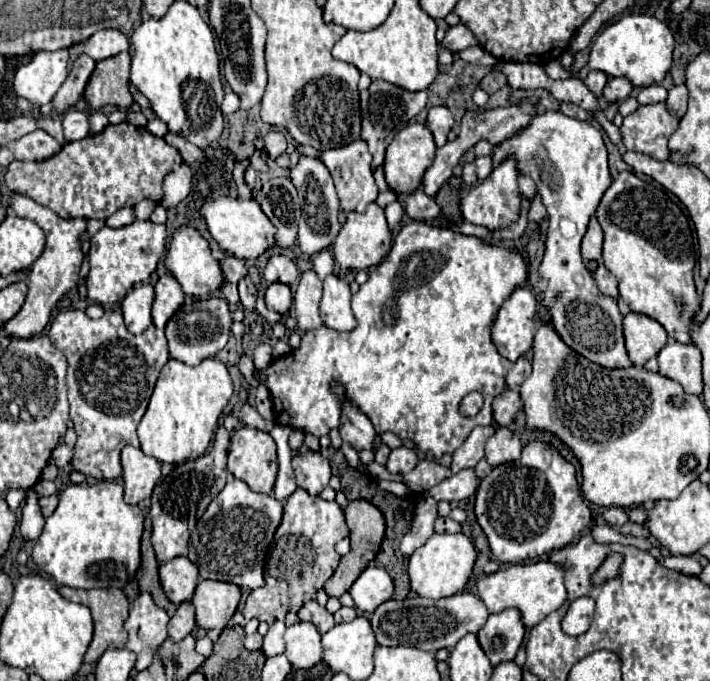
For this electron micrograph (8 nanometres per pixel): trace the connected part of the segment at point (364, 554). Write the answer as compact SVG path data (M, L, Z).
M355 499L345 507L345 517L347 517L347 525L349 525L349 531L351 531L351 535L349 535L351 551L349 551L349 555L345 555L341 559L333 577L323 585L323 589L327 591L329 597L341 597L353 585L353 581L365 571L369 561L377 555L381 541L385 537L385 517L373 503L369 503L365 499Z

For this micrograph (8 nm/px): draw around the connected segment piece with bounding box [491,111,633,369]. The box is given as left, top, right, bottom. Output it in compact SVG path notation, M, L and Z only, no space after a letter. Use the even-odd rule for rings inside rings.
M545 111L535 115L529 125L495 145L491 151L493 165L499 165L509 157L515 159L519 173L529 175L535 181L537 193L551 219L545 257L539 267L539 275L547 283L543 299L545 313L561 339L579 355L609 369L631 367L633 363L627 355L621 329L623 315L619 313L615 299L597 289L595 279L585 269L581 257L581 239L587 231L587 223L613 181L601 131L591 123L567 117L561 111Z

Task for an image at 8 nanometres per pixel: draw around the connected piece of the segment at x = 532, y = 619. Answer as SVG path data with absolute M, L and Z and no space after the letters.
M539 559L535 563L509 565L491 575L483 575L477 583L477 595L483 599L489 613L499 613L509 607L519 609L523 615L523 623L527 625L527 629L531 629L565 603L567 589L563 585L563 579L565 579L563 565L549 559Z

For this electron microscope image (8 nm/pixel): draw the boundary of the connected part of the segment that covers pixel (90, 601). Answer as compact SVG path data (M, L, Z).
M57 587L57 591L75 603L83 603L91 609L93 613L93 623L95 623L95 635L93 641L85 653L85 661L87 663L97 663L99 657L107 651L107 649L121 649L127 643L127 631L123 629L123 623L127 619L127 609L129 609L129 601L123 595L121 589L109 587L109 589L71 589L71 587Z

